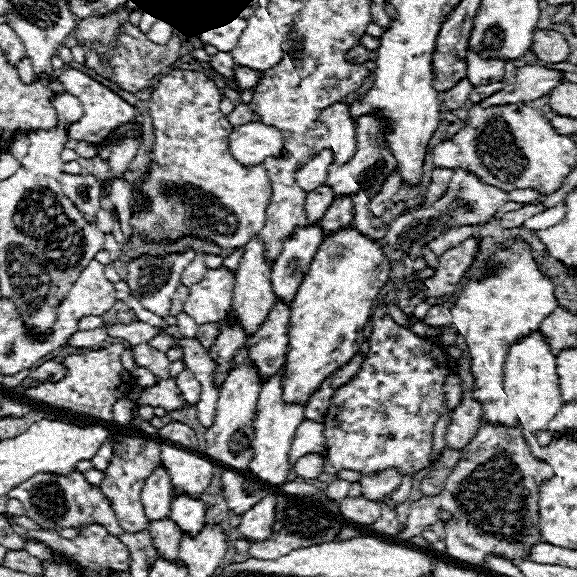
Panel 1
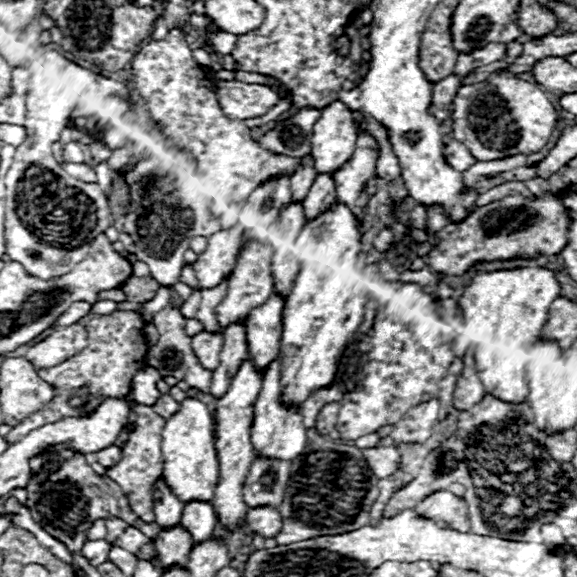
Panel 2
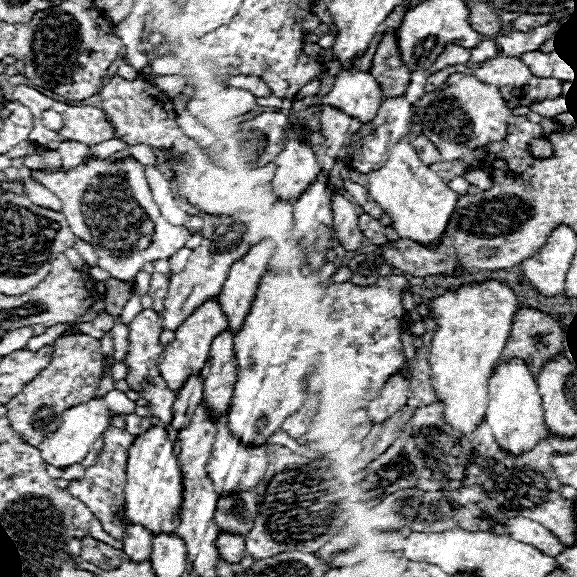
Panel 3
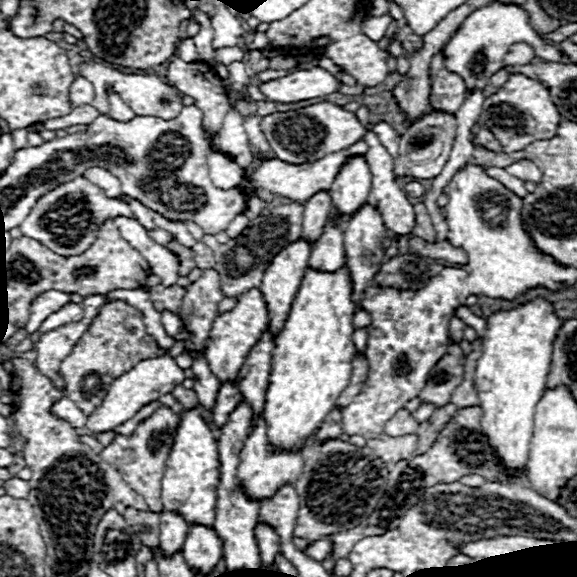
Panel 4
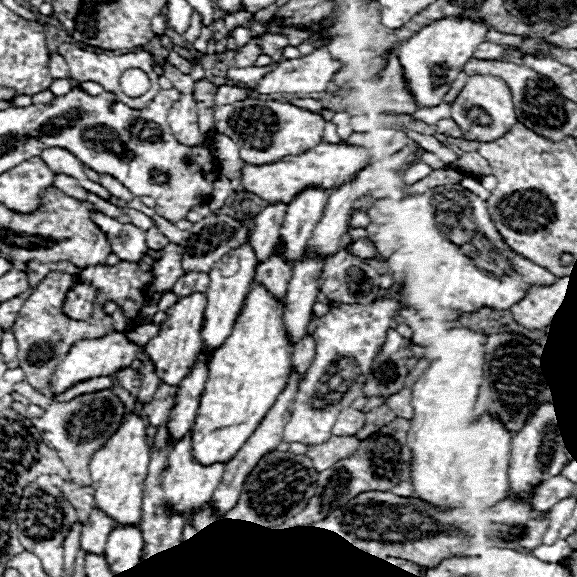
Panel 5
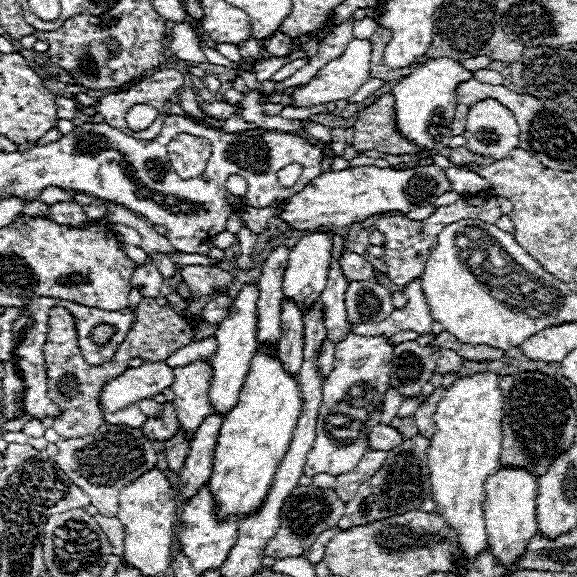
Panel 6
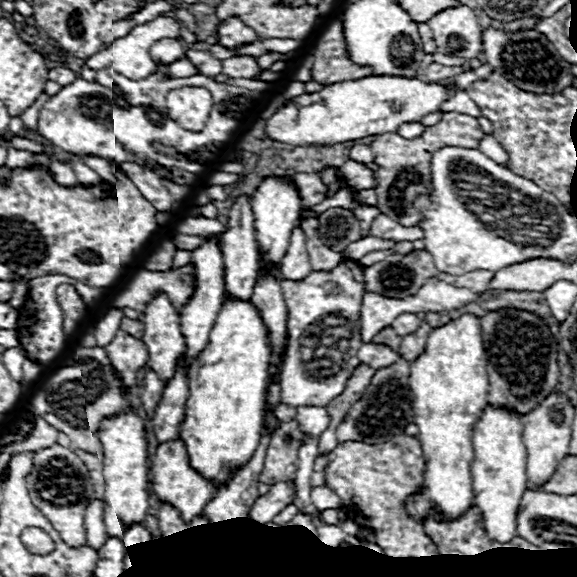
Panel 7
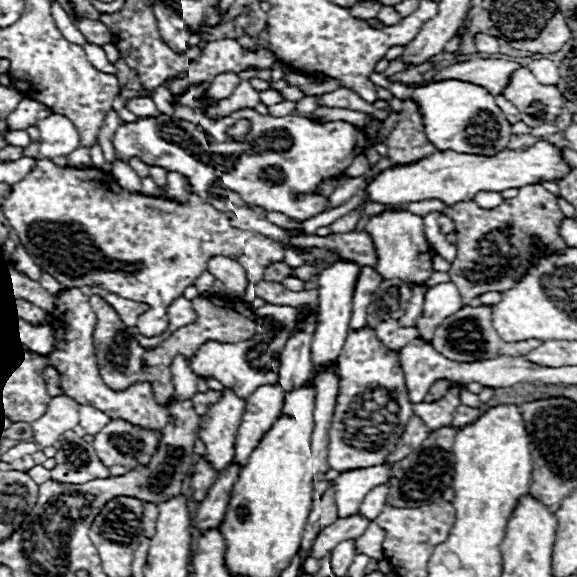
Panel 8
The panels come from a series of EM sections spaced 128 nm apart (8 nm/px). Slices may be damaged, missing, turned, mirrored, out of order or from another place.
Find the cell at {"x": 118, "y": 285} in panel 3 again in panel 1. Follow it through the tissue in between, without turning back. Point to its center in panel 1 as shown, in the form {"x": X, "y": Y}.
{"x": 122, "y": 315}

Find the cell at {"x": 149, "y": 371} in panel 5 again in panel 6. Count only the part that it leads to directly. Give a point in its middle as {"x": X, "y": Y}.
{"x": 161, "y": 429}

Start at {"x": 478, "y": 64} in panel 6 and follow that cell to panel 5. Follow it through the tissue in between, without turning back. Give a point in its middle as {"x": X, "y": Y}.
{"x": 499, "y": 38}

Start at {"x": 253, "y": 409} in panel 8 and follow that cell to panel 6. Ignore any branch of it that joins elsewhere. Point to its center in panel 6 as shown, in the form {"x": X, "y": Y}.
{"x": 237, "y": 346}

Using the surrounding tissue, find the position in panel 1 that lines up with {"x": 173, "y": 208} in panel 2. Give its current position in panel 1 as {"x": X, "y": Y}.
{"x": 170, "y": 237}

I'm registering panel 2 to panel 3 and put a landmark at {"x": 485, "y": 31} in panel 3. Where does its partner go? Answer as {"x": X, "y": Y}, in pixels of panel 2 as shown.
{"x": 526, "y": 30}

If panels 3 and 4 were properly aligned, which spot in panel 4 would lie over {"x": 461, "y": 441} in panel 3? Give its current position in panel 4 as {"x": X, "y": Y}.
{"x": 507, "y": 442}

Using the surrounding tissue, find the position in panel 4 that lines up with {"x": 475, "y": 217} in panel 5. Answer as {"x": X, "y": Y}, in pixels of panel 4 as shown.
{"x": 521, "y": 217}

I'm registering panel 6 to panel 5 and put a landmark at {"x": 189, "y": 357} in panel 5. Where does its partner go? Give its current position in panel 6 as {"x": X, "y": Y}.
{"x": 210, "y": 388}

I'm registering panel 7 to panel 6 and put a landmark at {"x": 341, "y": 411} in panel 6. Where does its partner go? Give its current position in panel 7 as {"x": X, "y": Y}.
{"x": 322, "y": 333}

